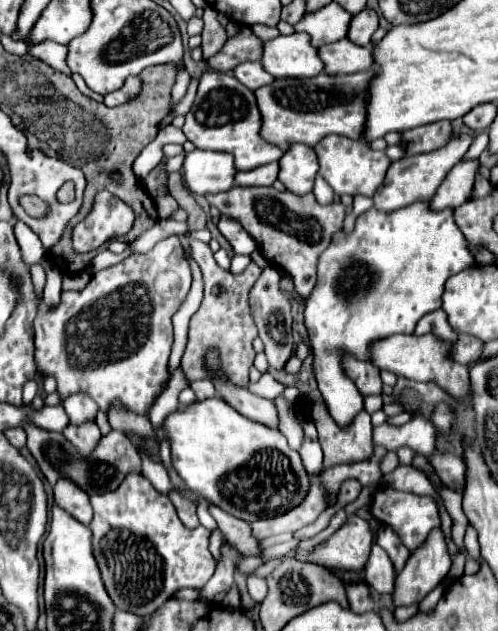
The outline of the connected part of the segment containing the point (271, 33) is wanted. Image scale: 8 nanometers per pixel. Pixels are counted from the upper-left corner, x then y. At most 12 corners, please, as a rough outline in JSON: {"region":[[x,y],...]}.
{"region":[[262,24],[252,26],[262,42],[268,42],[280,34],[278,28]]}

